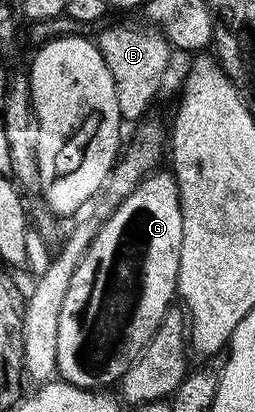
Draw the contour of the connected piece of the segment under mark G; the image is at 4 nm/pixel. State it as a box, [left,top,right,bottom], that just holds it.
[56,170,182,390]

